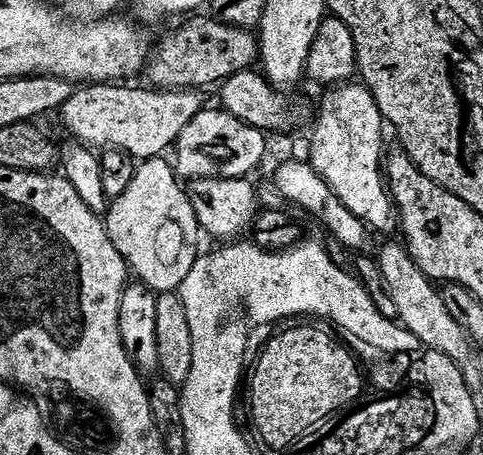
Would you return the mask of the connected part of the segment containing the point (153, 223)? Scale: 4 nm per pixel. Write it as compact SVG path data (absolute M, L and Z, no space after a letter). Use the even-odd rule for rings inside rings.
M164 156L144 160L128 185L126 182L118 197L110 202L104 218L104 227L109 233L110 240L126 260L132 274L152 291L161 295L169 291L176 292L185 281L197 258L197 251L193 248L197 245L199 235L201 236L201 228L186 190L180 183L174 166L165 160Z

